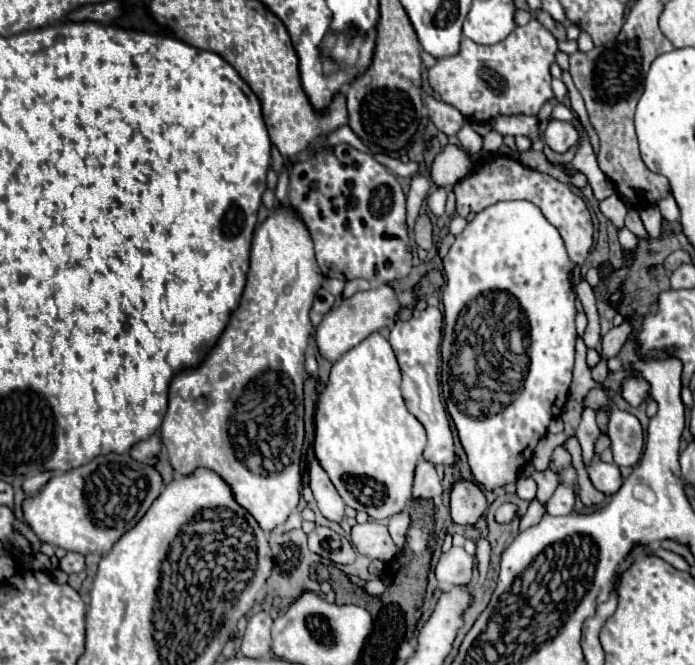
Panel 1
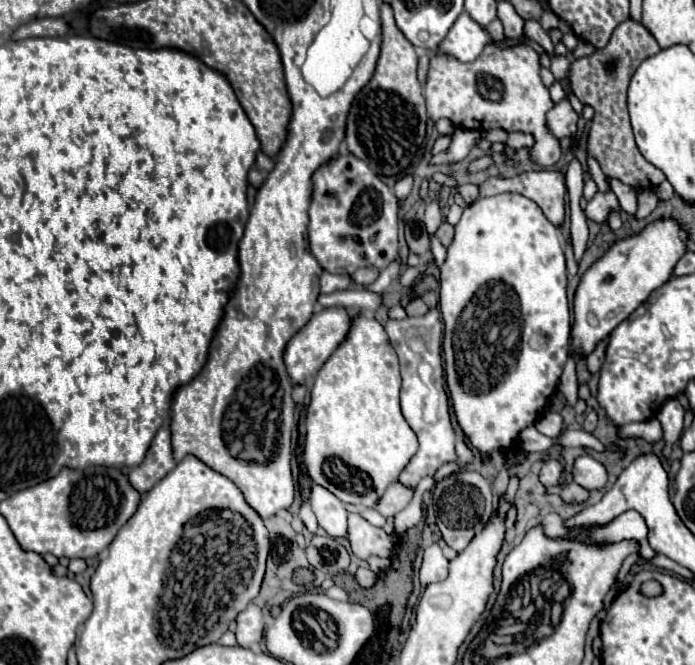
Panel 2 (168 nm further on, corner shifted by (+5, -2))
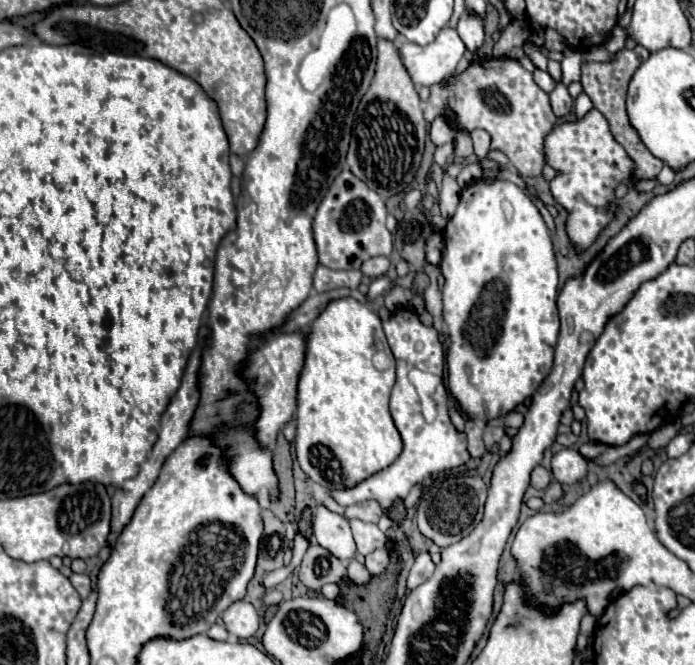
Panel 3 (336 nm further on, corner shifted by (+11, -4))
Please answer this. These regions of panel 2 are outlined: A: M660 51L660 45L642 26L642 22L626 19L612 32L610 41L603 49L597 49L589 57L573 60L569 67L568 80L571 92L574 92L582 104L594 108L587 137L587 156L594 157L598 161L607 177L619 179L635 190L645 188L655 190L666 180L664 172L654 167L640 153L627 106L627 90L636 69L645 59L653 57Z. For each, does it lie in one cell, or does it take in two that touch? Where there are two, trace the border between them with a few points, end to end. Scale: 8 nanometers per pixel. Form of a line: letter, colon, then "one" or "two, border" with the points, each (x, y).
A: one

